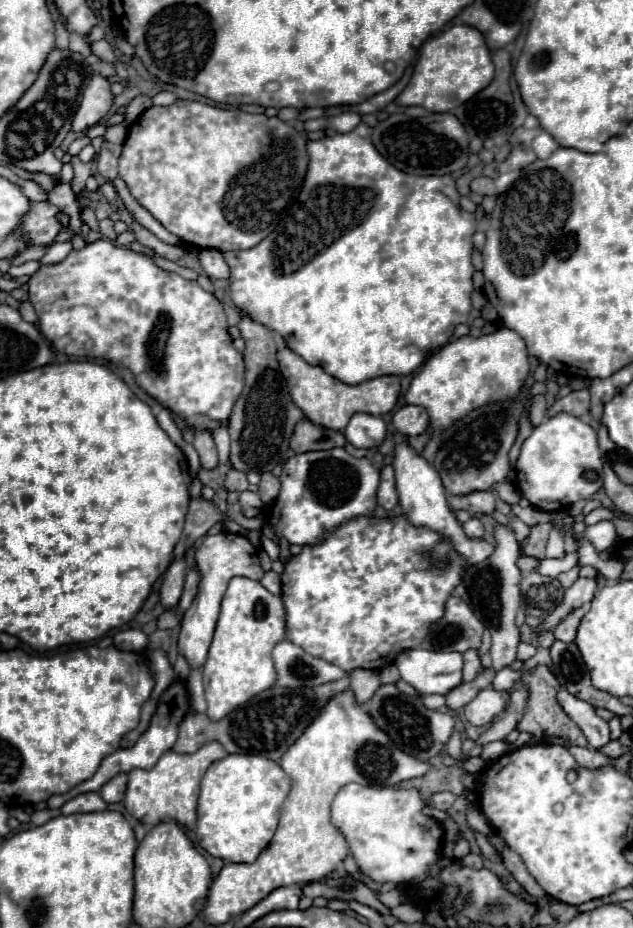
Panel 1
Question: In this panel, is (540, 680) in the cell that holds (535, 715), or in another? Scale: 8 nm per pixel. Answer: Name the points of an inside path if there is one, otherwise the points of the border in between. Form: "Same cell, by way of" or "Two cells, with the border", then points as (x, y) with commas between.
Same cell, by way of (537, 698)

